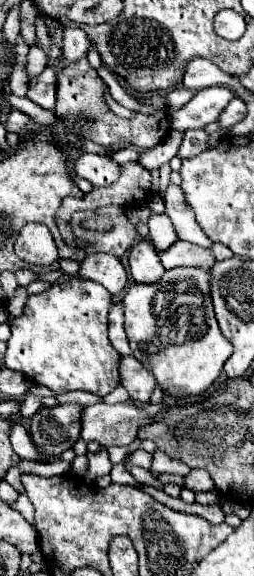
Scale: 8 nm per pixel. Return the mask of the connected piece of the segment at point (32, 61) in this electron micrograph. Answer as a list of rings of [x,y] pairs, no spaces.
[[[35,41],[29,49],[29,57],[27,57],[27,73],[29,73],[29,79],[35,79],[49,63],[49,57],[47,53],[39,47],[39,43]]]

